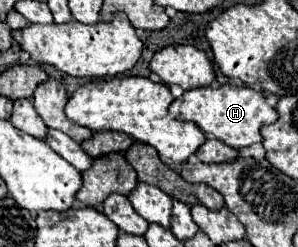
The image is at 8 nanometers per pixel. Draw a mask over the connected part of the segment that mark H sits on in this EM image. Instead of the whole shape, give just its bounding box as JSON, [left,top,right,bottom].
[168,86,278,148]

